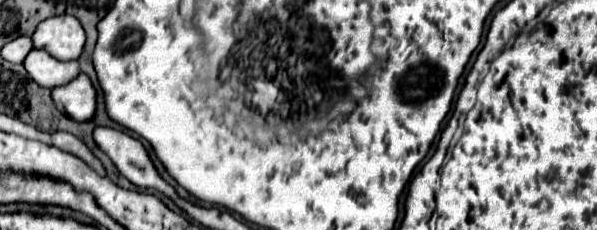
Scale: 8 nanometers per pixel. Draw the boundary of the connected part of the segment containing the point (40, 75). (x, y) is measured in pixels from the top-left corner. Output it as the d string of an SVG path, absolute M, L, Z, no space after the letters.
M31 50L25 62L25 68L31 74L31 78L39 82L39 86L49 90L75 80L81 72L77 60L61 62L43 50Z

